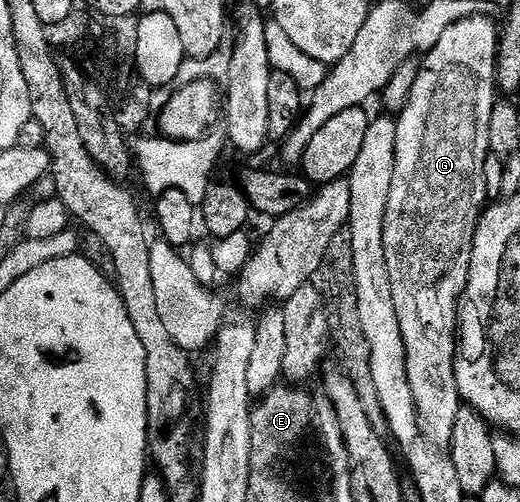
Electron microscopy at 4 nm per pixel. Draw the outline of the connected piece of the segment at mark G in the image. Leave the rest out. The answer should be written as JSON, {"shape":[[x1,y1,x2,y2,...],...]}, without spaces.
{"shape":[[469,16,456,22,448,26,448,30,440,34,440,42,436,42,436,46,432,46,432,50,425,53,418,70,416,86,412,86,412,98,408,98,408,106,404,106,404,110,396,118,396,170,392,174,388,210,384,214,384,258,388,262,388,278,392,282,392,302,396,305,396,318,400,318,400,334,404,338,408,386,412,386,412,398,416,402,416,418,420,426,420,434,424,434,424,438,432,446,443,450,449,449,452,442,452,429,456,427,456,414,460,414,464,406,463,398,456,386,454,373,454,356,458,353,460,339,460,301,466,290,466,283,470,281,470,263,474,257,474,239,478,222,482,219,483,211,488,204,484,164,485,159,491,154,488,126,492,122,492,110,496,99,496,61,500,39,499,25,494,25,492,21,490,16]]}

